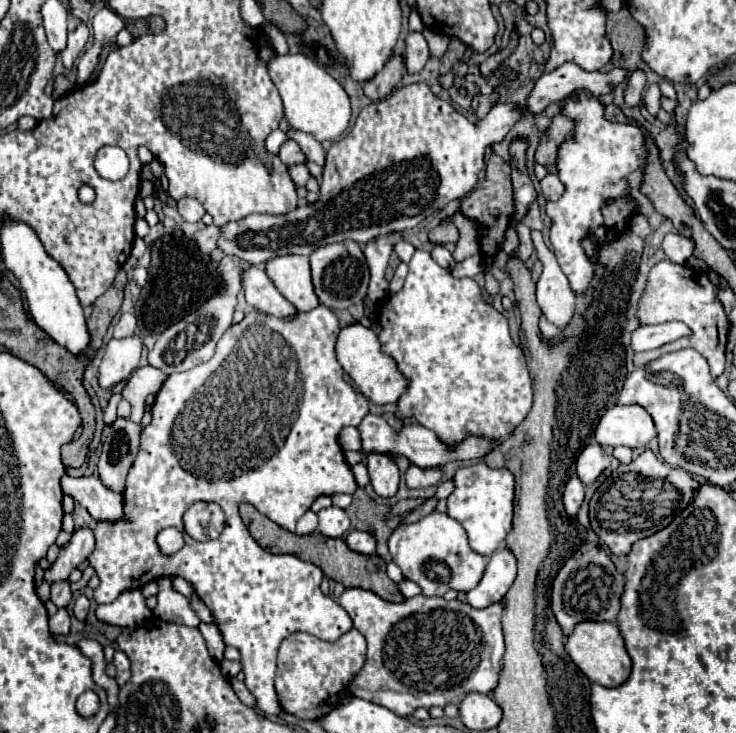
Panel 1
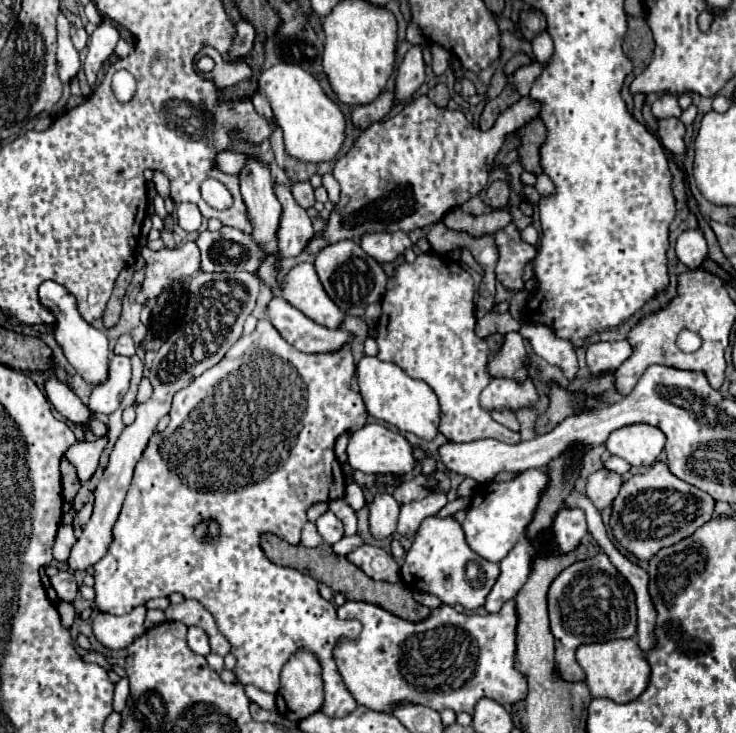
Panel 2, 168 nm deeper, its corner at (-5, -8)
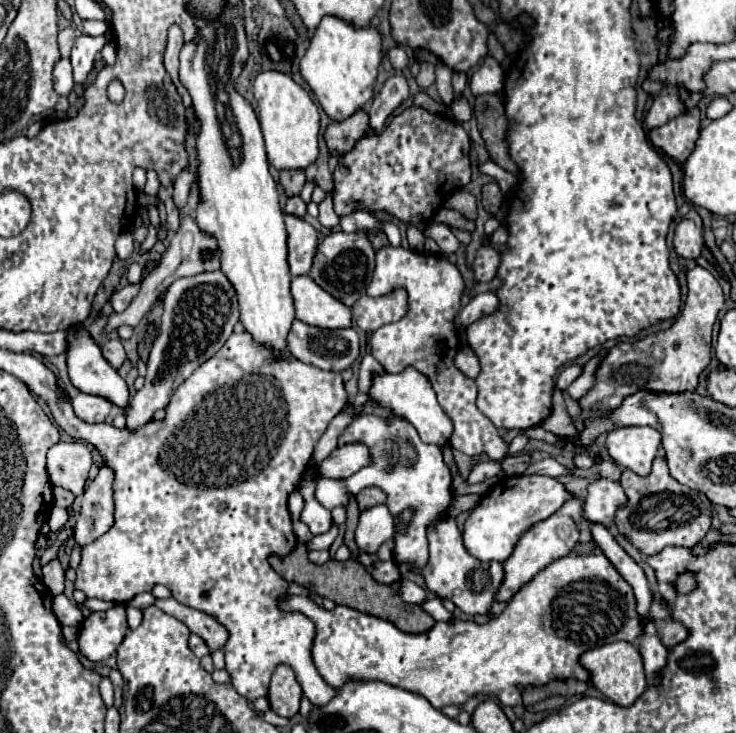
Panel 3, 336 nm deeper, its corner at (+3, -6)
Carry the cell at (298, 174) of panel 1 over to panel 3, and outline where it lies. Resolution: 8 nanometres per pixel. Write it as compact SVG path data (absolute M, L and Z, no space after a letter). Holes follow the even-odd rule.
M292 195L292 197L288 197L284 211L292 213L292 215L298 215L298 217L304 217L306 215L306 203L302 201L300 195Z

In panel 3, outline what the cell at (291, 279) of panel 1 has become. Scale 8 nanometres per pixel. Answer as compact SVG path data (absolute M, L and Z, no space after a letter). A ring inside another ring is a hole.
M310 275L292 277L292 299L296 307L296 317L308 325L322 329L348 327L352 321L352 311L318 287Z

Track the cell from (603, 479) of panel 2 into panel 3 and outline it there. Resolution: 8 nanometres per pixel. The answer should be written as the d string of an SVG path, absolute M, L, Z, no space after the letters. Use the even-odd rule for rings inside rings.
M600 477L588 485L588 495L584 499L584 519L612 525L614 513L624 503L624 489L620 483Z

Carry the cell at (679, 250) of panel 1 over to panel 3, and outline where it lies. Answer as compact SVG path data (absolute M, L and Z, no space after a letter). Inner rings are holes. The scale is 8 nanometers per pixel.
M682 219L676 225L676 231L674 231L674 249L676 249L676 253L684 259L696 259L696 257L700 257L702 247L704 247L702 231L692 221Z

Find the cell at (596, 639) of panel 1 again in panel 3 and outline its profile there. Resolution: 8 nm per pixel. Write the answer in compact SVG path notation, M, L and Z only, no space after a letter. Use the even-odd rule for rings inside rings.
M616 641L610 645L602 645L602 647L584 651L580 655L580 665L590 673L592 685L602 695L606 695L610 701L614 701L616 705L622 705L622 707L632 705L648 687L640 653L632 643L626 643L626 641Z

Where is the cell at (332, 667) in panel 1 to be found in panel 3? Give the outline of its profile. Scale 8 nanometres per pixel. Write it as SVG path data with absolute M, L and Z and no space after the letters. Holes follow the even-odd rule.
M278 665L272 673L268 701L274 713L282 717L294 717L300 711L302 687L296 679L296 673L288 665Z

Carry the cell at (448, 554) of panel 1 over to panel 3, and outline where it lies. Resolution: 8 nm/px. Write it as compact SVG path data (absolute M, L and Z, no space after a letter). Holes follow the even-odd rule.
M442 517L428 525L426 529L428 545L430 545L430 557L424 567L410 565L410 569L424 577L426 587L436 593L440 599L450 599L458 609L462 609L468 615L484 615L488 613L492 599L496 595L496 587L500 585L500 579L504 575L502 563L498 561L478 561L472 557L466 547L462 545L462 533L458 531L452 517Z

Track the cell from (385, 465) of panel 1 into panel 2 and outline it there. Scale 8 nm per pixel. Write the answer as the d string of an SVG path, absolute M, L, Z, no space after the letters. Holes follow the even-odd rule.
M376 495L374 501L370 503L370 533L374 539L386 539L396 531L396 521L400 513L400 503L388 495Z

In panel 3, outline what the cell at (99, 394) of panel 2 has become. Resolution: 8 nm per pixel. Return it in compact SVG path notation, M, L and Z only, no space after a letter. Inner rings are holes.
M80 393L78 397L72 399L72 407L80 419L84 419L88 423L102 423L114 405L106 397Z

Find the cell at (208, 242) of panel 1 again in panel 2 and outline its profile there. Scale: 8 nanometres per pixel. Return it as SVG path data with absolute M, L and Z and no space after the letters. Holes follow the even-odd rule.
M194 241L184 243L178 249L160 249L160 251L150 251L146 261L146 277L140 285L140 291L136 295L136 303L154 303L156 297L164 291L166 285L172 281L184 277L184 275L194 275L200 265L200 253Z

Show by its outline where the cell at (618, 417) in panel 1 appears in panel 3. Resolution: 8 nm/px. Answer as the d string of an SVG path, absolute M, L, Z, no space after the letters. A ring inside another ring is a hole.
M620 427L606 435L610 457L638 475L648 475L660 445L660 433L652 427Z

